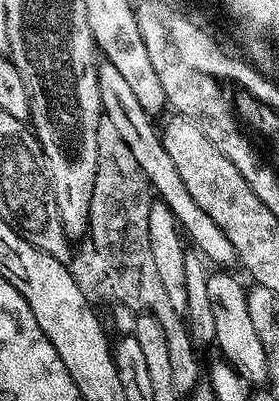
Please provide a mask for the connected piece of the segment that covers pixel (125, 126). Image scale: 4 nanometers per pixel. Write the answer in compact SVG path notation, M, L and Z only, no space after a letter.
M109 62L100 64L100 89L102 90L105 117L111 129L116 130L124 142L130 146L134 158L138 159L138 164L147 174L157 197L166 203L178 218L189 241L196 244L194 246L197 251L211 265L222 266L224 268L221 269L224 270L230 270L232 269L230 267L236 266L239 263L239 254L234 250L234 244L222 232L221 227L194 202L194 196L186 188L178 172L178 166L174 163L174 158L170 157L170 152L165 148L159 129L156 130L152 122L151 113L135 97L134 90L131 89L131 85L127 84L127 79L123 77L122 72Z

